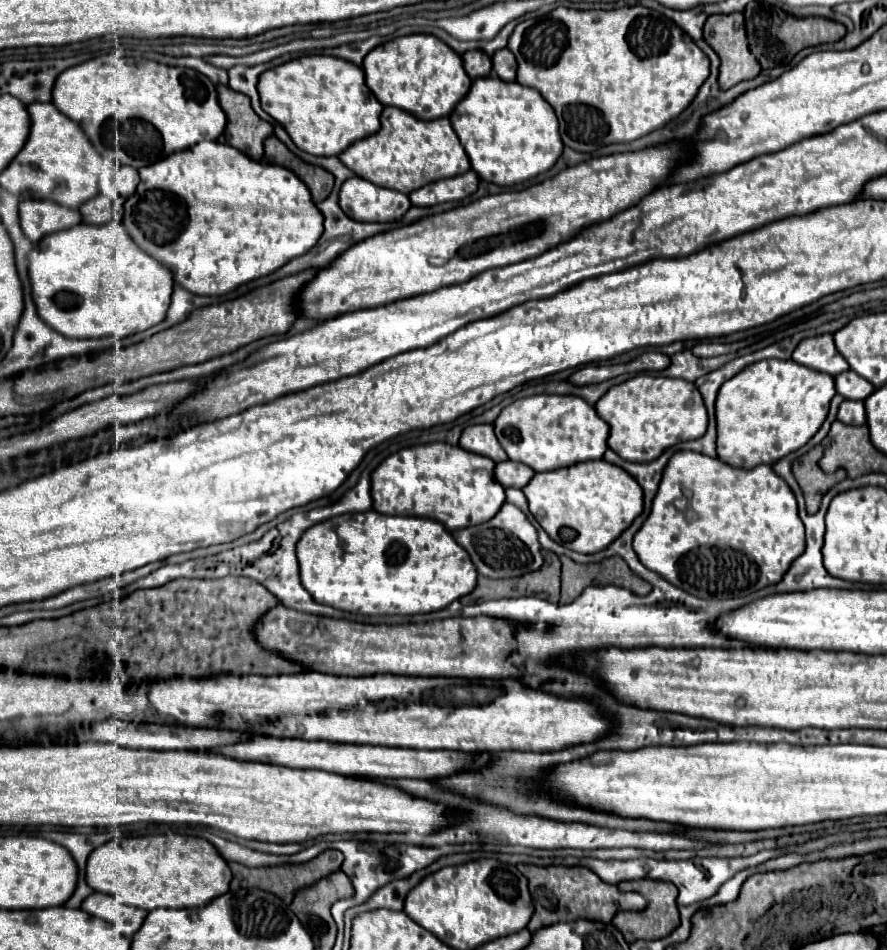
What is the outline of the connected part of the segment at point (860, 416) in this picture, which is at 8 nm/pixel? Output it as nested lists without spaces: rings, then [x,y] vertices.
[[[842,401],[838,407],[838,421],[846,425],[864,425],[866,423],[866,411],[862,401]]]

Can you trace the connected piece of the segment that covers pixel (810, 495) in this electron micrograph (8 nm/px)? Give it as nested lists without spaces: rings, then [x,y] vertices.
[[[816,445],[814,449],[810,449],[808,453],[804,453],[802,457],[798,457],[794,463],[792,463],[792,473],[804,493],[804,499],[806,499],[806,509],[808,513],[816,513],[818,507],[820,507],[820,501],[822,501],[822,495],[834,485],[840,481],[842,477],[842,471],[838,473],[832,473],[832,475],[826,475],[818,461],[822,457],[822,445]]]

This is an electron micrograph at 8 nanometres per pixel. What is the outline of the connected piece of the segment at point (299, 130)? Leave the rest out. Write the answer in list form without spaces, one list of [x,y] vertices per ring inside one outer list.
[[[302,55],[288,63],[262,73],[258,83],[262,109],[280,121],[292,141],[310,155],[340,155],[350,143],[368,137],[380,129],[380,113],[384,105],[374,97],[364,79],[364,69],[352,61],[330,55]]]

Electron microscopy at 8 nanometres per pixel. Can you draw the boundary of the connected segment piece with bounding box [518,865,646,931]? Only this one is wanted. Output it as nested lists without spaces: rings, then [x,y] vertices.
[[[518,865],[518,869],[530,881],[530,893],[532,893],[532,901],[534,901],[534,909],[536,909],[532,919],[530,919],[530,925],[528,925],[530,931],[536,931],[540,927],[564,921],[566,919],[566,911],[574,919],[592,919],[592,921],[606,921],[606,923],[610,923],[614,913],[618,913],[618,909],[642,911],[646,907],[646,899],[640,893],[634,893],[634,891],[622,893],[616,885],[604,883],[588,867]]]

